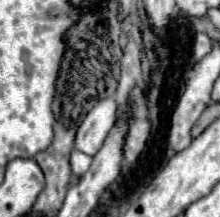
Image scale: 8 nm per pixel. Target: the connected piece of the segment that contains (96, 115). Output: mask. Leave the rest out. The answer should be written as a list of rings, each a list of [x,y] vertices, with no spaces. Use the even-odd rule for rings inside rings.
[[[112,98],[100,100],[82,120],[82,124],[76,130],[74,138],[74,150],[80,150],[88,156],[94,156],[102,144],[108,132],[112,130],[116,122],[116,102]]]

